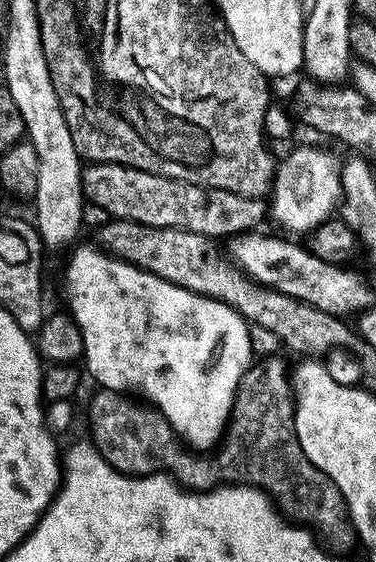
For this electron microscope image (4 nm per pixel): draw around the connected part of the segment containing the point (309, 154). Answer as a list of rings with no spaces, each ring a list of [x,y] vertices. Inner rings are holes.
[[[300,146],[277,165],[270,187],[270,218],[284,230],[317,230],[337,213],[342,202],[340,193],[341,163],[328,150]]]

